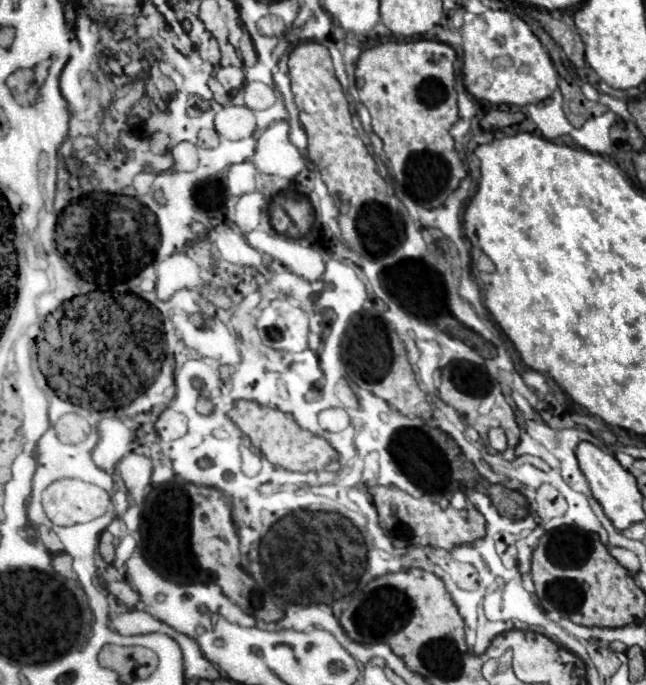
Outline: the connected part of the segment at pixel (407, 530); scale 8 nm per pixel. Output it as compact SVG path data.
M374 487L372 489L374 503L378 507L380 525L390 537L394 547L408 547L408 545L430 545L438 549L452 551L458 545L464 543L476 543L484 539L486 535L486 521L482 513L468 501L462 511L456 511L452 507L440 509L440 505L430 497L424 495L420 499L414 499L406 491L400 489L388 489L388 487Z

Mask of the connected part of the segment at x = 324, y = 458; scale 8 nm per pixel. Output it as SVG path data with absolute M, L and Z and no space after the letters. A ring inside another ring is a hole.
M236 401L236 405L230 411L230 417L238 423L238 427L244 431L244 435L252 441L254 447L258 447L270 463L282 469L288 471L338 471L340 469L336 449L326 439L304 431L288 413L252 401Z

